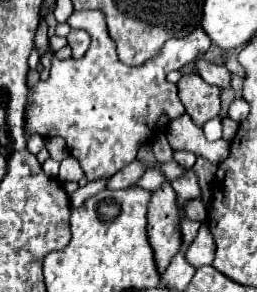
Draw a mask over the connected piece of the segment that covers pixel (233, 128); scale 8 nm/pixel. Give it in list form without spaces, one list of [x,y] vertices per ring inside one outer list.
[[[228,116],[222,119],[222,126],[223,126],[223,136],[222,138],[231,142],[239,128],[239,123],[235,122]]]

